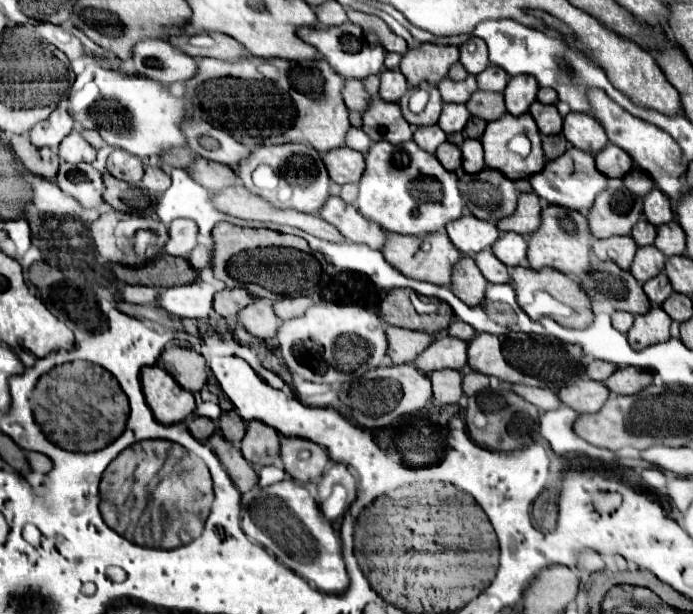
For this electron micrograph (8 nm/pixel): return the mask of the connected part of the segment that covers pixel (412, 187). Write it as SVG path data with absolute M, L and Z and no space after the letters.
M377 141L365 155L365 173L359 181L357 209L381 229L401 235L421 235L443 231L445 225L461 217L463 199L459 179L447 171L435 155L423 151L415 141L391 145Z

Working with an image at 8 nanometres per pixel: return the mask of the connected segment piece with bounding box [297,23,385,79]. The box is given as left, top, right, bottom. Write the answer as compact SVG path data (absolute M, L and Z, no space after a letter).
M345 23L339 27L331 27L331 29L309 29L309 27L301 27L297 31L297 35L313 45L323 59L327 59L331 63L331 67L335 67L335 71L339 75L343 75L345 79L365 79L369 75L379 75L383 71L383 59L385 59L385 51L383 47L375 45L371 47L369 43L365 43L363 31L359 31L359 27L355 27L353 23Z

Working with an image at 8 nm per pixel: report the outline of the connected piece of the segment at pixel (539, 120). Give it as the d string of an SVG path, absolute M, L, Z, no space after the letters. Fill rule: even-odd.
M535 101L529 109L529 113L533 115L539 131L543 135L557 135L561 133L561 125L563 125L563 117L557 113L555 105L543 105L539 101Z

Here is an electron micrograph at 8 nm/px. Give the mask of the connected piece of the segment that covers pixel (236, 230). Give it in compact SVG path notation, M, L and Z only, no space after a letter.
M217 223L211 231L213 235L213 251L211 251L211 267L213 267L213 275L215 279L223 281L227 287L231 283L231 287L237 287L239 283L233 281L227 271L227 259L243 249L255 249L255 243L251 243L251 235L247 235L247 231L243 231L243 227L231 225L231 223Z

